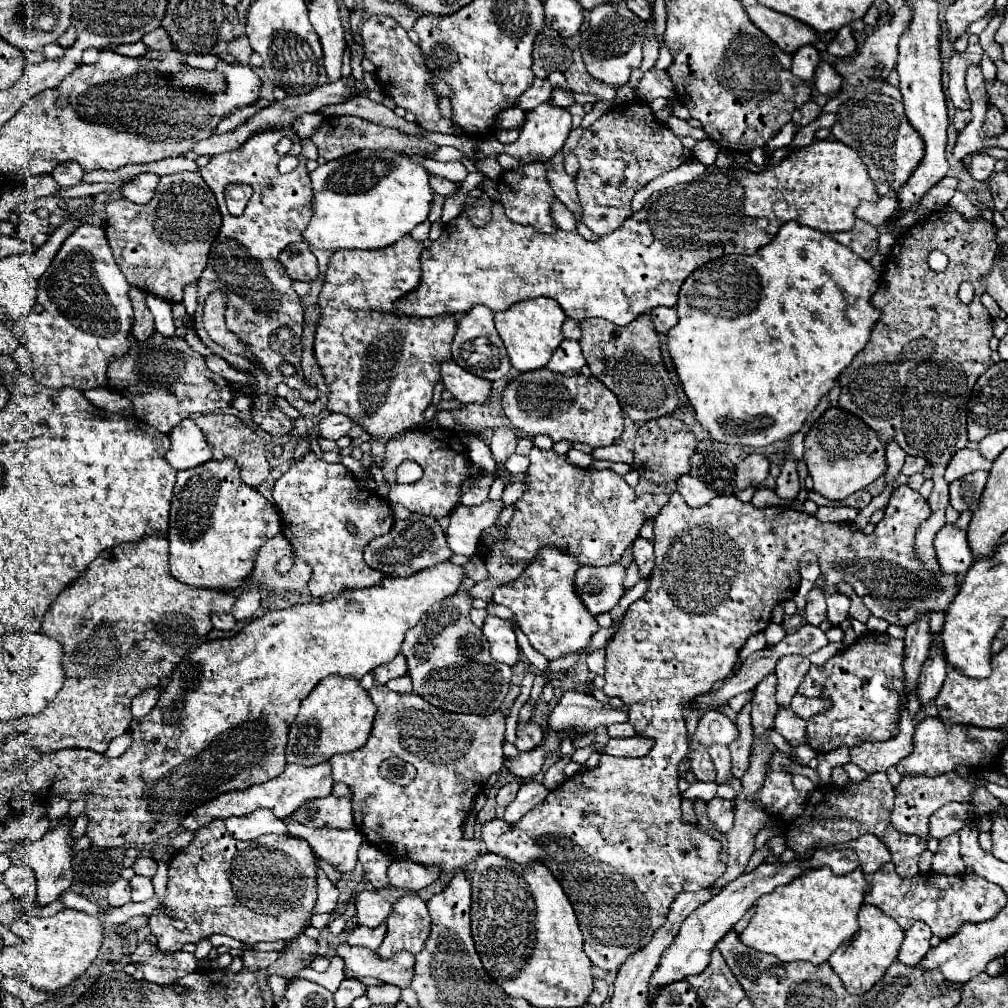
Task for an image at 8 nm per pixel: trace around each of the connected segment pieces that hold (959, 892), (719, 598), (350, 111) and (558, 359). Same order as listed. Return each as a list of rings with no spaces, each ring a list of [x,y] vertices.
[[[886,863],[880,871],[868,875],[870,891],[864,903],[876,905],[888,917],[892,917],[904,931],[912,927],[914,921],[924,921],[932,933],[940,939],[956,933],[964,923],[980,923],[992,919],[1004,905],[1006,895],[986,879],[975,875],[938,875],[938,873],[918,873],[912,879],[902,879],[894,871],[892,863]]]
[[[908,485],[892,493],[884,519],[870,535],[852,529],[850,523],[820,523],[814,515],[794,511],[786,505],[758,509],[752,503],[740,503],[734,495],[728,495],[692,509],[680,493],[672,493],[670,501],[654,519],[656,565],[652,585],[644,597],[628,607],[618,633],[608,641],[606,685],[602,689],[608,697],[620,697],[628,705],[628,723],[636,727],[636,735],[654,741],[650,753],[636,759],[602,755],[598,767],[580,771],[566,779],[564,785],[552,789],[544,803],[528,811],[520,823],[510,825],[502,819],[492,819],[482,825],[482,841],[488,851],[520,865],[540,861],[552,871],[576,911],[584,935],[584,951],[594,965],[606,971],[618,969],[666,921],[668,907],[678,893],[710,887],[726,869],[720,857],[722,845],[680,819],[678,763],[688,753],[684,707],[694,697],[708,693],[714,683],[718,685],[732,675],[738,651],[746,639],[764,631],[770,623],[772,609],[796,595],[800,585],[798,563],[808,551],[818,557],[824,585],[852,585],[874,617],[908,625],[924,611],[946,609],[958,593],[956,583],[938,583],[938,577],[928,575],[914,555],[916,527],[928,515],[930,507],[926,499]]]
[[[358,95],[358,103],[340,103],[340,105],[328,105],[320,109],[322,115],[356,115],[356,117],[364,117],[368,121],[392,127],[392,129],[400,129],[404,133],[420,133],[420,125],[418,123],[408,123],[406,119],[398,117],[392,109],[384,107],[382,103],[374,103],[370,101],[366,95]]]
[[[564,339],[560,343],[560,347],[554,351],[554,355],[552,355],[552,359],[548,361],[546,367],[556,371],[556,373],[578,373],[584,367],[584,363],[586,361],[582,357],[578,341]]]

